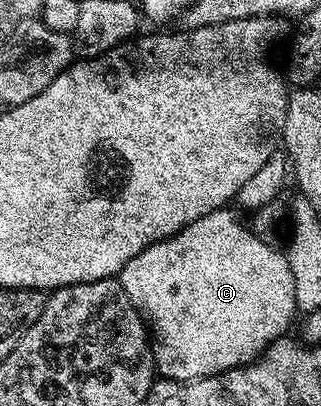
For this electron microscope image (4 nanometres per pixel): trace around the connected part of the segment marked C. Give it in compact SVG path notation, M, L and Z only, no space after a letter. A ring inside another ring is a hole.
M221 209L210 213L206 217L198 217L198 221L186 225L183 231L179 231L176 235L171 235L168 239L163 239L146 249L142 249L142 253L138 253L138 257L126 261L126 265L120 270L118 278L122 289L126 289L126 297L130 297L130 301L136 306L136 310L143 317L150 332L152 357L159 374L165 379L176 379L178 383L194 382L195 379L222 374L223 371L246 366L248 363L254 362L263 355L273 341L289 330L287 327L291 325L292 318L298 315L294 291L294 274L291 273L287 254L265 241L260 241L259 237L252 232L249 224L244 219L243 221L240 220L232 212L232 209Z

